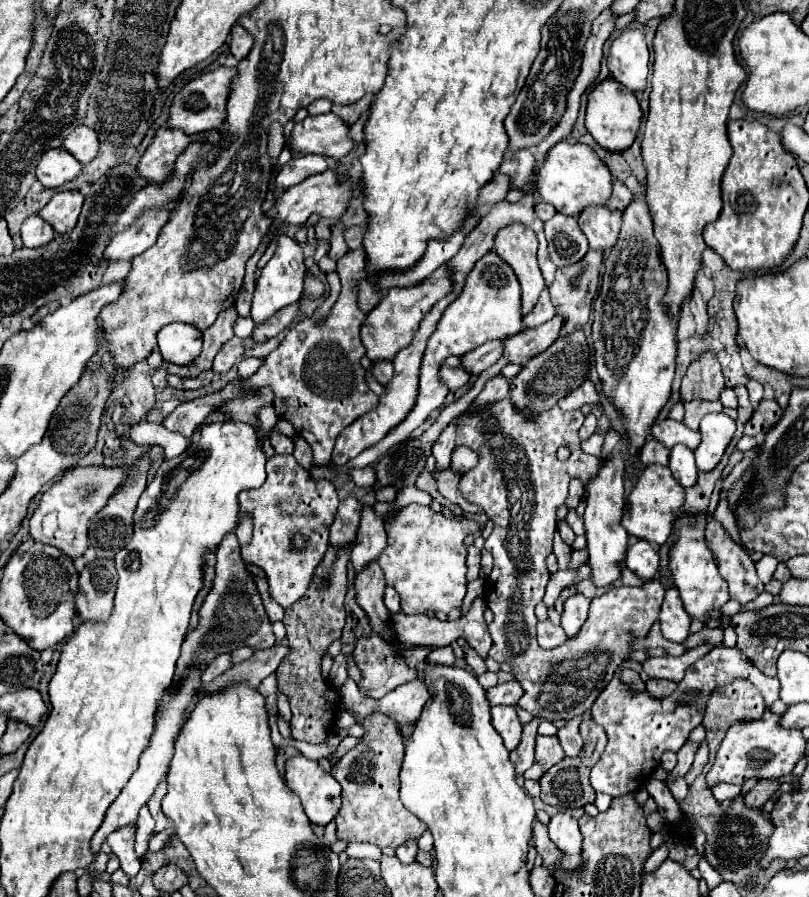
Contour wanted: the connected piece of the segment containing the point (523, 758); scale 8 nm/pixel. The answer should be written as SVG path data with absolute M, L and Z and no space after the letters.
M534 717L530 723L526 723L520 745L510 753L510 761L516 765L516 775L522 775L534 761L534 739L540 723L542 717Z

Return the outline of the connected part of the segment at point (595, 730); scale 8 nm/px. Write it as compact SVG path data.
M592 719L582 721L580 733L582 733L582 739L584 739L584 747L578 753L578 757L564 757L560 763L550 767L546 771L546 775L540 779L540 785L542 785L540 799L544 803L562 805L562 807L582 807L582 805L594 801L596 795L594 795L594 789L590 785L588 773L590 773L590 769L596 765L596 761L600 759L600 755L606 749L606 733L604 733L604 729L600 725L594 725Z

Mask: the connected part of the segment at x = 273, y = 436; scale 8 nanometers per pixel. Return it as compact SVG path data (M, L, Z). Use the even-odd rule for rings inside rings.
M272 431L272 433L270 433L270 441L272 441L274 451L280 453L280 455L290 455L290 453L294 451L294 443L292 443L290 437L284 437L284 435Z

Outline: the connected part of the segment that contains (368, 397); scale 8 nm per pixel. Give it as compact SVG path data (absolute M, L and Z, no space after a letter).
M364 249L348 251L340 257L336 271L342 279L342 293L328 317L320 321L310 317L296 323L254 375L238 377L242 395L258 387L272 387L278 417L290 421L296 433L308 441L314 451L316 467L330 463L334 441L340 431L358 417L374 411L380 403L378 395L368 387L366 369L360 363L366 353L360 341L364 311L358 307L358 279L368 279Z

